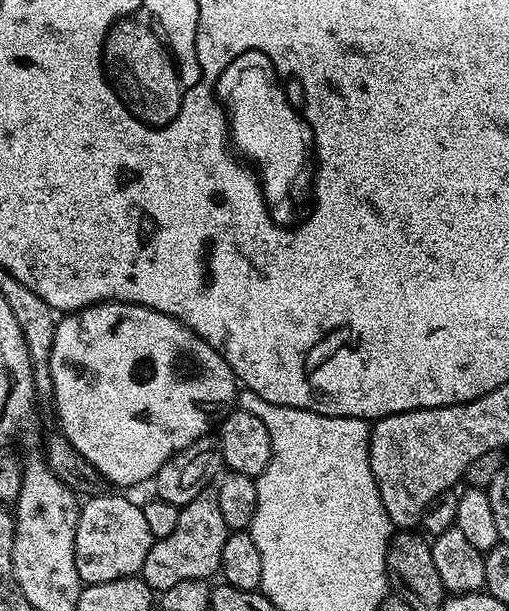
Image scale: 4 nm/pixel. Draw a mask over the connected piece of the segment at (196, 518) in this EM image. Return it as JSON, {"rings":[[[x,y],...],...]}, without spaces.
{"rings":[[[202,492],[198,499],[190,499],[190,503],[181,508],[171,535],[153,540],[139,576],[153,591],[174,587],[174,583],[182,583],[182,579],[212,579],[215,573],[217,576],[221,572],[222,543],[226,543],[229,532],[226,519],[222,519],[222,510],[218,508],[216,492]]]}

